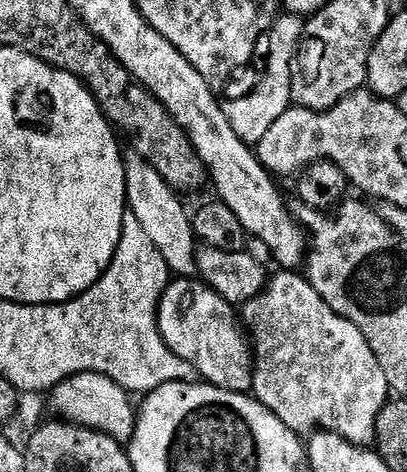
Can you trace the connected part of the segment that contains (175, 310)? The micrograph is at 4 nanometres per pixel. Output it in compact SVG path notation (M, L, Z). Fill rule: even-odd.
M176 278L161 296L157 325L168 349L191 363L202 380L232 393L248 394L253 387L252 348L235 313L234 306L205 282Z

